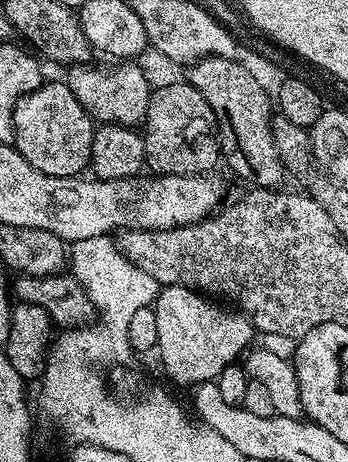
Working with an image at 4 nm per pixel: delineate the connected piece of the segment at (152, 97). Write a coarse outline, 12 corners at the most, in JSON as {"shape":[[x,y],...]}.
{"shape":[[184,79],[150,91],[145,168],[204,176],[215,114]]}

